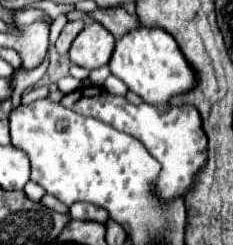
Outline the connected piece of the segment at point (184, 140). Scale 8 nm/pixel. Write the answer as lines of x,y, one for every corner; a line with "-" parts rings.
69,93
61,99
61,103
73,109
79,115
95,117
117,131
123,131
135,139
139,139
151,155
161,163
161,175
157,193
161,197
179,197
185,195
197,167
205,163
205,133
201,131
201,117
195,107
169,107
165,115
161,115
155,107
141,103
131,105
125,97
115,97
111,93

